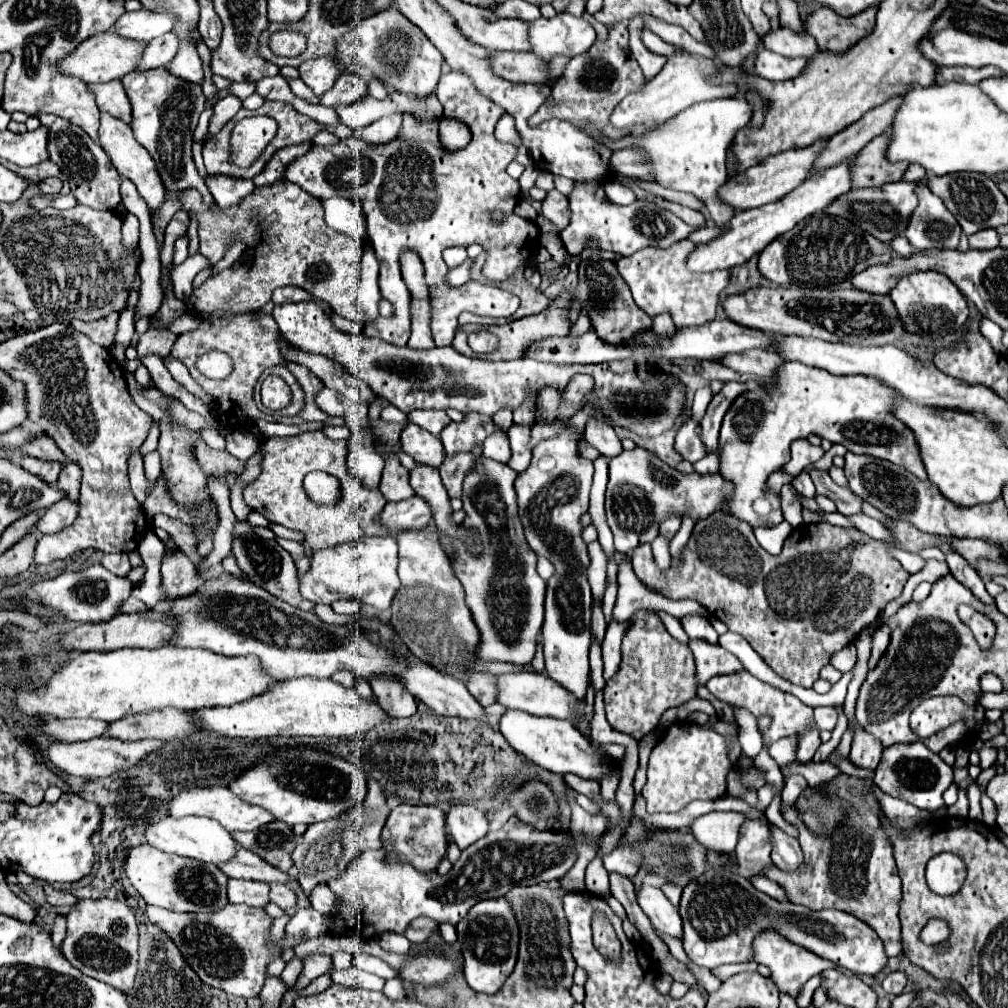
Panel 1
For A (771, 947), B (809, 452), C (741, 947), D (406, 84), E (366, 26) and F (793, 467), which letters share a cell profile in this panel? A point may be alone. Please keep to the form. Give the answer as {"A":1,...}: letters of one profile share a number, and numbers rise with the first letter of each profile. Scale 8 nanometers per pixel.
{"A":1,"B":2,"C":3,"D":4,"E":4,"F":2}

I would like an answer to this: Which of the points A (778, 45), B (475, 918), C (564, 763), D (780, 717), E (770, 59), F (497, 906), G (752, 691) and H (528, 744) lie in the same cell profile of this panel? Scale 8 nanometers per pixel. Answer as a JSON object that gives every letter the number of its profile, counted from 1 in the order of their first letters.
{"A":1,"B":2,"C":3,"D":4,"E":5,"F":2,"G":4,"H":3}

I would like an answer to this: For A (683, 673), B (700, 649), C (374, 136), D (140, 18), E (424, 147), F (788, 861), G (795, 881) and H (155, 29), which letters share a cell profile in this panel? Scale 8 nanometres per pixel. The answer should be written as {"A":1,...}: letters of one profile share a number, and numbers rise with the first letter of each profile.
{"A":1,"B":2,"C":3,"D":4,"E":5,"F":6,"G":7,"H":4}

